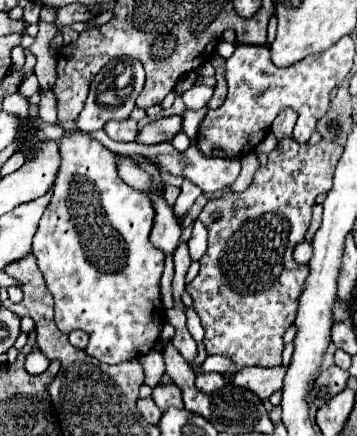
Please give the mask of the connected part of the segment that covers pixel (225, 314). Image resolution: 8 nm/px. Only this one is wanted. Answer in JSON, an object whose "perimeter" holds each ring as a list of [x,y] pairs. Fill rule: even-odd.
{"perimeter":[[[283,139],[271,153],[269,153],[269,159],[267,159],[267,165],[261,165],[259,171],[255,173],[255,179],[253,183],[249,185],[247,191],[243,193],[225,193],[221,199],[213,199],[213,201],[207,201],[207,205],[203,207],[199,219],[209,227],[209,247],[205,251],[205,255],[201,257],[201,269],[199,269],[199,275],[187,283],[185,291],[193,297],[195,305],[193,309],[197,311],[197,315],[201,317],[201,323],[203,323],[203,329],[205,329],[205,349],[209,355],[229,355],[233,357],[237,369],[241,367],[247,367],[247,365],[259,365],[259,367],[275,367],[275,365],[281,365],[281,351],[283,351],[283,333],[293,325],[293,313],[297,311],[297,293],[301,293],[301,281],[305,281],[305,277],[309,275],[309,269],[307,265],[299,265],[295,259],[293,259],[293,247],[303,241],[307,229],[309,229],[309,221],[311,221],[311,207],[315,203],[315,197],[319,193],[327,193],[331,189],[331,183],[333,183],[333,173],[335,173],[335,167],[337,167],[337,161],[341,157],[341,147],[331,143],[331,141],[325,141],[321,139],[317,145],[313,147],[307,147],[307,145],[299,145],[295,139]],[[213,213],[219,213],[219,219],[213,219]]]}

